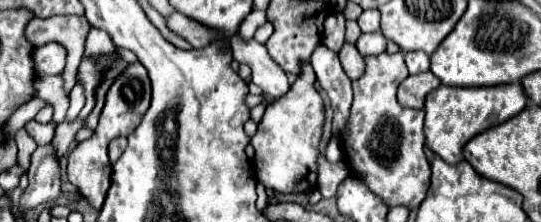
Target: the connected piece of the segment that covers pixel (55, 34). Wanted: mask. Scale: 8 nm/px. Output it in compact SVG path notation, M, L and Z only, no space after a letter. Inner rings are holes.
M51 16L51 18L33 18L27 24L27 38L33 44L59 42L67 46L67 66L63 70L63 80L67 82L67 92L75 86L75 74L85 52L85 38L91 30L91 24L85 16Z

